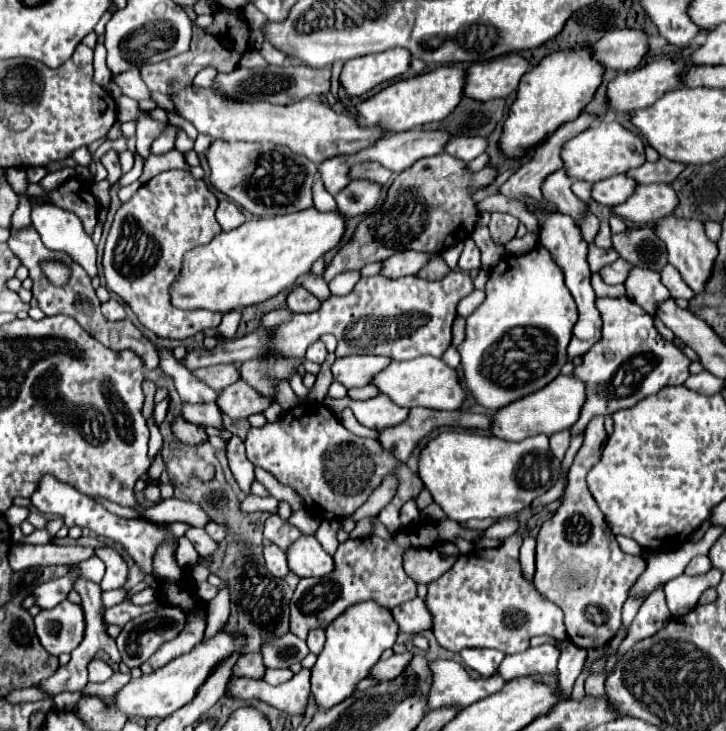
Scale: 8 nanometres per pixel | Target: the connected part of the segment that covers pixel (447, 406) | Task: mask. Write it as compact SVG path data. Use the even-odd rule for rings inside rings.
M414 358L406 362L392 362L380 374L374 376L372 384L386 396L390 396L398 406L422 406L432 410L458 410L466 400L466 388L458 378L458 372L450 368L442 358Z

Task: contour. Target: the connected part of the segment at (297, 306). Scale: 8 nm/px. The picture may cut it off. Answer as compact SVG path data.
M304 286L294 288L286 302L292 312L312 312L312 310L318 310L320 306L320 300L314 294L310 294Z

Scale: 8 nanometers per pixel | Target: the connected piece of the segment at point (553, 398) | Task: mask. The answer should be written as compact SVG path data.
M560 374L558 378L554 378L554 382L550 382L550 386L544 386L536 394L528 394L526 398L520 398L518 402L504 406L502 410L496 410L490 416L492 418L490 436L502 438L502 440L512 440L512 442L520 442L520 440L536 436L536 434L550 436L558 430L570 428L578 420L582 404L584 404L584 382L580 382L574 376Z

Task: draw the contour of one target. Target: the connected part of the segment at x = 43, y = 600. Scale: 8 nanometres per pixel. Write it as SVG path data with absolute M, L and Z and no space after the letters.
M68 574L68 578L60 578L60 580L52 580L52 582L44 582L40 584L34 594L36 594L36 604L40 608L52 608L58 602L66 600L68 592L72 590L72 574Z

